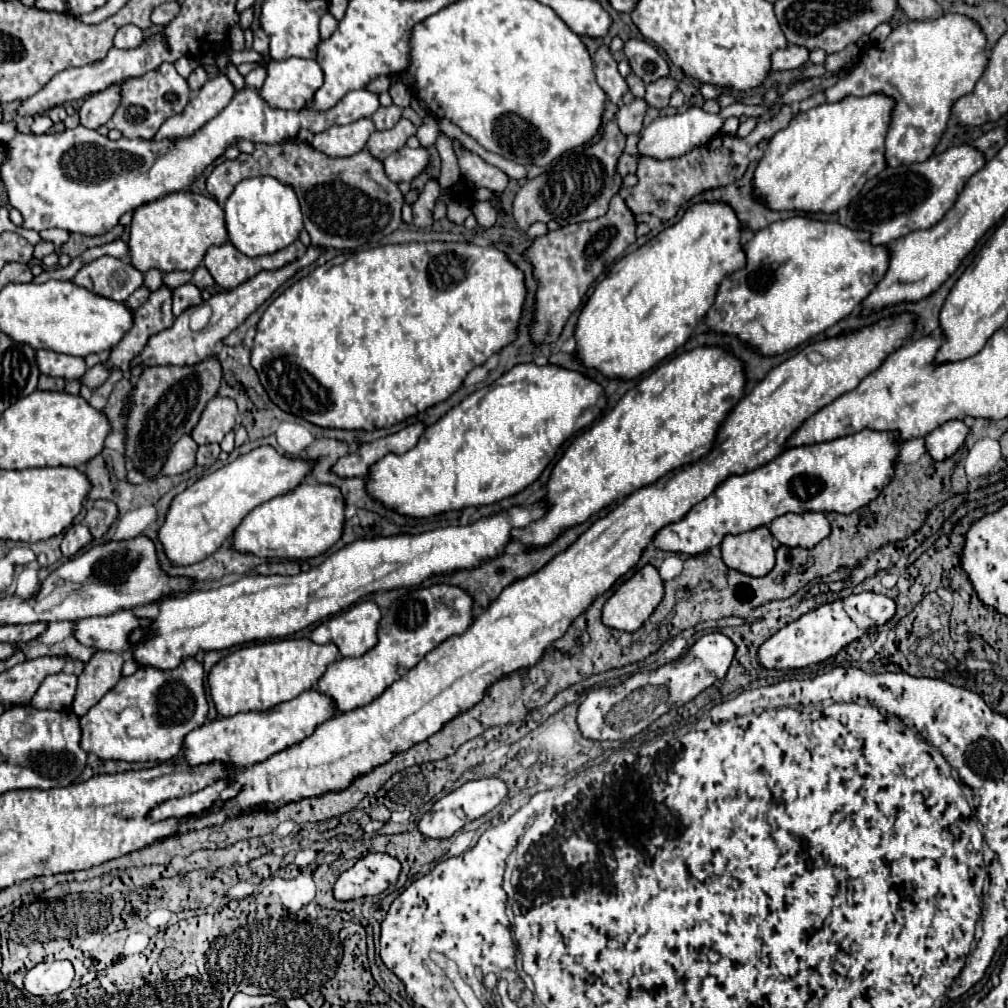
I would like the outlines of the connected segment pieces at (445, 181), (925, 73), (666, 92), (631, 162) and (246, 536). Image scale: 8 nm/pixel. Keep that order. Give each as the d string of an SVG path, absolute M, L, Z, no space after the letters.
M439 132L437 144L435 148L441 154L441 176L439 176L439 186L441 188L453 188L455 184L461 182L461 172L459 172L459 164L457 164L457 156L453 152L451 140Z
M947 12L933 20L901 24L901 30L893 30L885 42L877 42L871 48L867 48L859 56L857 66L849 70L847 78L841 78L835 86L825 90L827 102L837 102L849 94L867 96L873 92L881 92L881 94L891 96L895 100L895 110L893 110L893 118L891 118L891 126L887 132L887 142L885 142L887 164L901 166L901 164L923 162L933 154L935 146L939 144L939 138L945 132L947 120L951 118L953 102L969 94L975 82L981 78L987 66L987 52L983 50L983 46L987 46L983 28L973 18L963 16L963 14Z
M661 78L659 82L651 82L651 84L647 84L647 92L645 92L645 102L647 102L647 106L649 108L663 108L663 106L667 106L667 102L669 102L669 96L671 96L671 92L677 88L677 82L673 80L673 78Z
M621 154L621 158L617 160L617 172L621 176L627 176L627 174L633 174L635 172L635 166L637 166L637 158L631 158L629 154Z
M301 484L293 492L275 496L251 510L233 534L233 546L239 552L251 552L263 558L305 560L327 552L343 534L345 498L331 484Z

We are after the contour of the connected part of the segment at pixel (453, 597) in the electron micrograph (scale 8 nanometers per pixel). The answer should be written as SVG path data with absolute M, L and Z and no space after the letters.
M433 584L407 592L393 602L389 612L381 618L377 646L359 658L341 658L333 662L317 682L317 690L331 696L341 712L367 706L381 696L387 686L397 682L403 670L417 666L427 652L437 648L449 636L465 632L473 624L473 606L473 598L459 586Z

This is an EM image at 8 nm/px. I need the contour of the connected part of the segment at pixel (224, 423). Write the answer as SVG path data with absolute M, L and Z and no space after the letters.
M215 396L207 408L201 414L201 420L197 422L191 438L197 444L209 444L209 442L221 442L223 436L235 426L237 418L237 404L231 398Z

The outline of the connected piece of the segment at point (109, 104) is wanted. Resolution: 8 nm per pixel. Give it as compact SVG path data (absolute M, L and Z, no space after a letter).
M111 84L105 90L99 90L85 98L81 106L81 124L87 128L97 128L101 124L107 124L107 120L113 116L121 102L121 84Z

